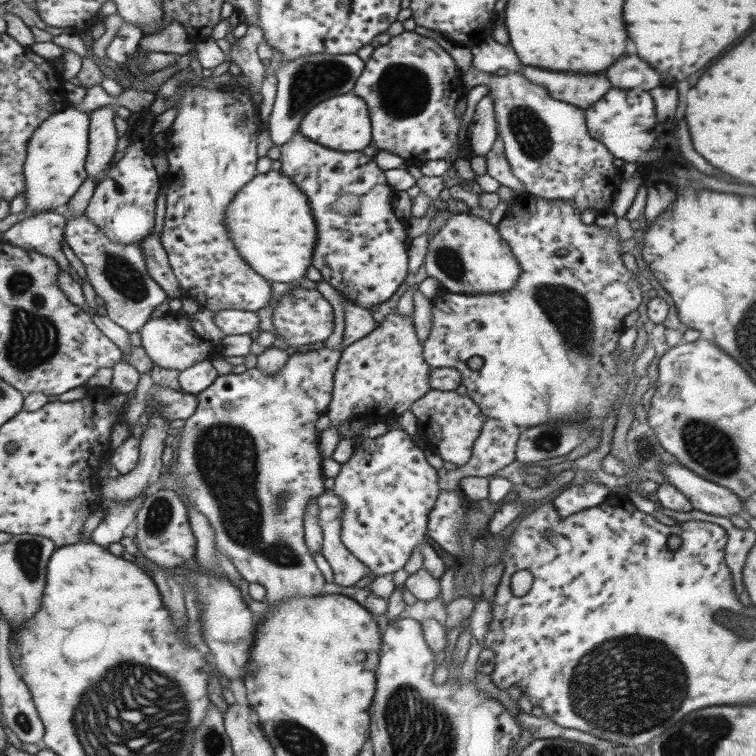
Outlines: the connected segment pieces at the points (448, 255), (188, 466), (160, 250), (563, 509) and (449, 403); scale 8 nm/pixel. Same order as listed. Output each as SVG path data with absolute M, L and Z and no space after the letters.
M470 212L454 214L429 240L426 252L428 278L438 280L450 293L500 295L518 284L520 264L497 227Z
M324 346L318 350L298 352L290 355L284 367L278 373L274 373L274 375L268 375L264 369L258 367L248 369L241 374L218 375L210 387L205 388L203 392L196 395L197 410L185 420L183 432L180 434L180 443L178 444L178 458L172 465L165 468L166 471L170 471L170 473L180 477L182 493L186 493L188 499L196 505L196 509L208 517L208 521L210 521L216 536L217 550L234 564L246 582L265 586L267 592L265 602L272 607L290 600L294 596L298 598L298 596L322 596L322 594L325 594L326 581L322 572L316 567L314 556L305 544L303 518L308 502L314 496L318 496L325 491L325 477L322 472L323 460L322 455L320 455L320 447L318 447L320 446L320 441L318 441L320 432L316 431L316 420L322 415L326 415L329 405L332 403L334 374L338 362L340 362L340 354L342 354L342 350Z
M153 232L149 233L148 237L140 242L140 247L144 251L150 277L164 290L167 297L176 299L182 289L169 264L168 255L160 237Z
M585 482L583 484L568 484L567 488L560 490L552 504L561 517L582 512L587 508L598 506L612 494L612 489L604 484Z
M432 389L417 402L414 402L409 411L414 412L414 416L417 418L420 440L436 446L436 453L443 460L452 462L458 467L463 467L468 463L474 442L476 442L487 416L467 395L460 396L455 390Z

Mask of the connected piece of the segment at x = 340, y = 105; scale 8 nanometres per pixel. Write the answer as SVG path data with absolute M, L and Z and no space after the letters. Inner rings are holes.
M353 92L334 96L316 104L300 120L301 134L313 143L338 152L361 152L372 142L372 127L368 106Z

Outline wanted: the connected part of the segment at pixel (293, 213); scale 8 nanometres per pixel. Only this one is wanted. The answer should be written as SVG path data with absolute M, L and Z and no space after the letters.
M278 169L264 174L258 173L248 184L244 184L224 212L224 223L242 258L251 268L270 282L297 282L307 276L308 268L313 265L314 248L318 238L316 219L312 215L310 199L306 193L292 182L288 175Z

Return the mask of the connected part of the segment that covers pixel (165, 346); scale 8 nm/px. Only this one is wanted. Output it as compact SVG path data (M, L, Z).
M200 309L192 316L178 317L169 313L164 317L150 318L139 331L141 346L154 363L180 371L221 352L225 340L225 335L214 323L214 311L208 309Z

